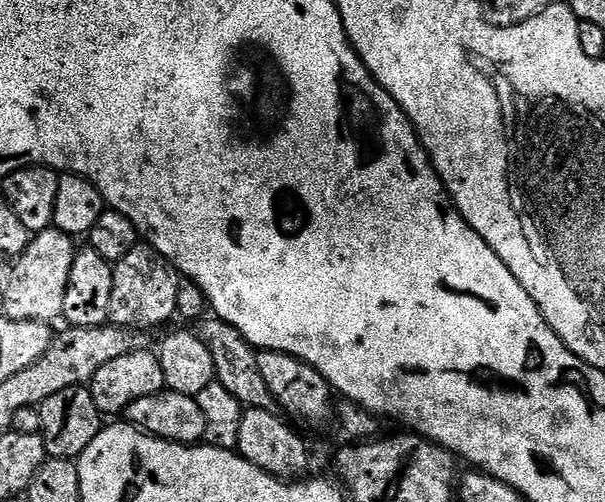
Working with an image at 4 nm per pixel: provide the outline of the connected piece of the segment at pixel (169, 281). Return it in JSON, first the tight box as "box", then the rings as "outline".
{"box":[110,242,181,332],"outline":[[[137,242],[134,249],[130,249],[130,253],[126,253],[126,257],[122,257],[122,261],[118,261],[112,268],[114,273],[114,289],[110,292],[110,323],[113,327],[129,327],[131,331],[151,332],[151,327],[160,327],[163,323],[168,323],[174,319],[176,315],[176,306],[178,305],[178,285],[181,281],[181,274],[175,267],[169,263],[166,257],[162,257],[162,253],[158,253],[153,247],[148,246],[147,242]]]}

